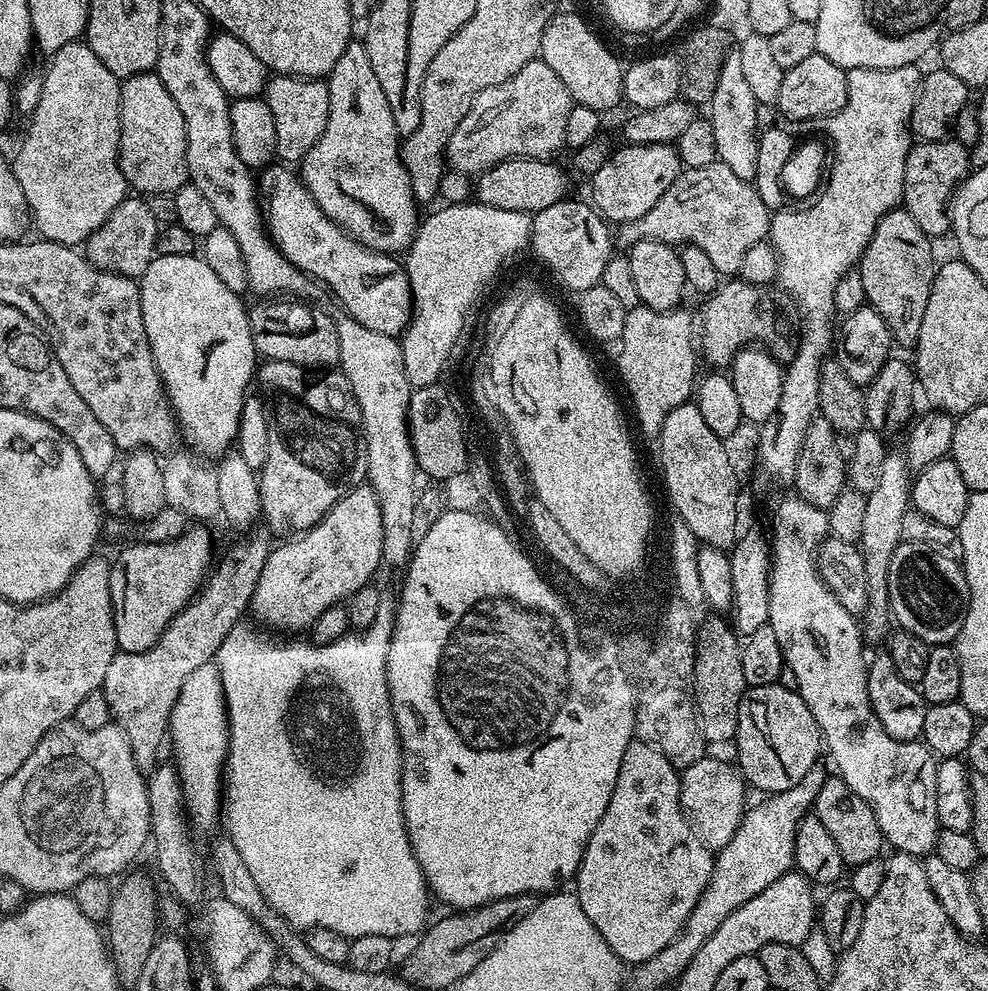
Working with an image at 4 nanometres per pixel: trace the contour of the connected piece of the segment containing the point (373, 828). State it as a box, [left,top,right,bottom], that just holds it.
[214,610,430,938]

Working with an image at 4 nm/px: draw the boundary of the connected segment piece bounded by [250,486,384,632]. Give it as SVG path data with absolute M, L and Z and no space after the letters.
M361 486L347 492L310 531L277 543L269 552L266 566L262 568L262 578L258 578L258 586L254 586L251 615L256 615L262 623L272 628L281 628L284 632L311 629L326 609L347 601L352 593L373 579L376 567L382 564L383 530L382 510L376 491L371 486Z

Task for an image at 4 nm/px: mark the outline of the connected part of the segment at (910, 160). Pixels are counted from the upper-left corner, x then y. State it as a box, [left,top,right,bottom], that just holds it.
[901,138,971,238]

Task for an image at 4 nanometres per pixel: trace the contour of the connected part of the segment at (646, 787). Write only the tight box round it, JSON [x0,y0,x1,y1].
[574,739,714,966]

